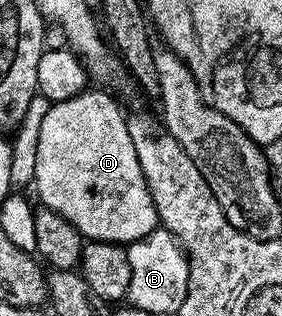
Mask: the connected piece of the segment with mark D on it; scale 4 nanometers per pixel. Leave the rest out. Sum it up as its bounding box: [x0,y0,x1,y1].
[33,90,159,246]

